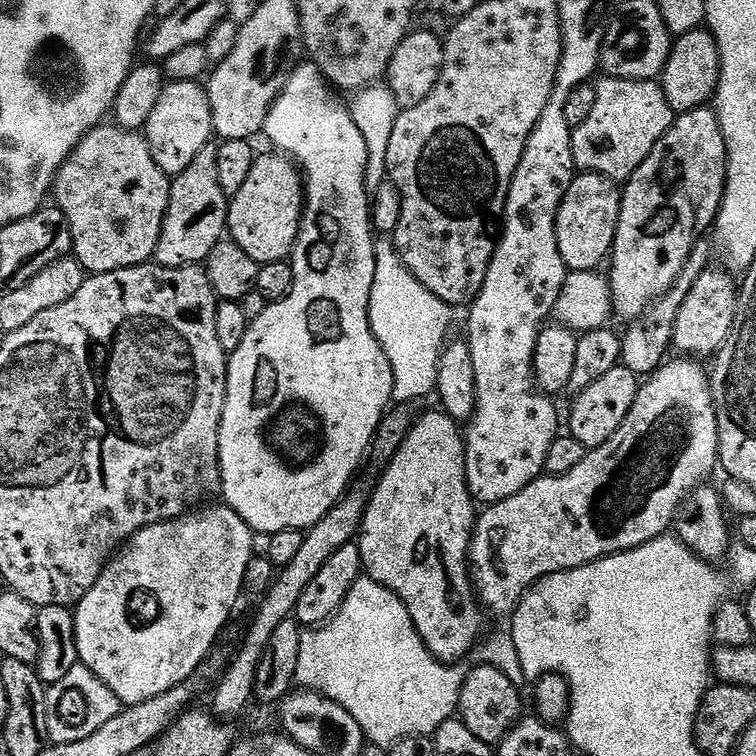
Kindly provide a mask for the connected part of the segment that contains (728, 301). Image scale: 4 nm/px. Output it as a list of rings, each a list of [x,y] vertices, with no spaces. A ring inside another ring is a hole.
[[[709,270],[694,282],[690,294],[686,294],[686,302],[682,302],[682,310],[678,310],[678,318],[674,322],[672,348],[680,351],[684,358],[690,356],[715,357],[716,353],[726,342],[727,336],[734,326],[737,289],[732,288],[728,278],[719,276],[715,270]]]

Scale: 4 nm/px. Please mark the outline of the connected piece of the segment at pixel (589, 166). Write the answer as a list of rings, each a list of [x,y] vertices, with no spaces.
[[[600,78],[588,117],[572,129],[572,153],[577,169],[581,173],[596,172],[617,182],[631,180],[656,143],[672,129],[673,119],[670,102],[656,80]]]

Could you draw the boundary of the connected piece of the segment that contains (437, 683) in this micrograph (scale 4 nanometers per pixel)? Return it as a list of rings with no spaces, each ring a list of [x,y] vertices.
[[[361,574],[354,582],[354,586],[350,586],[350,594],[346,594],[342,606],[331,620],[323,626],[316,626],[305,632],[308,633],[303,633],[300,636],[300,650],[296,653],[294,675],[296,675],[297,682],[300,683],[297,685],[310,692],[321,692],[326,698],[338,702],[338,706],[345,708],[350,714],[350,718],[354,718],[354,722],[358,722],[358,726],[371,743],[391,746],[407,736],[431,737],[442,726],[442,722],[451,720],[457,715],[460,707],[460,691],[464,685],[464,679],[468,676],[469,669],[467,667],[460,668],[464,666],[449,666],[445,661],[437,660],[436,655],[426,647],[424,639],[418,634],[402,598],[398,598],[398,594],[386,586],[371,580],[367,574]]]

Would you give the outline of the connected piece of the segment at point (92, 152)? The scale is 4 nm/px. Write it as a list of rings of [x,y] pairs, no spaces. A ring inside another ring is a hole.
[[[101,123],[81,138],[54,181],[55,207],[68,220],[72,252],[88,274],[135,268],[137,264],[149,263],[155,257],[174,187],[170,177],[160,169],[158,162],[154,162],[147,139],[139,131],[109,124]]]

